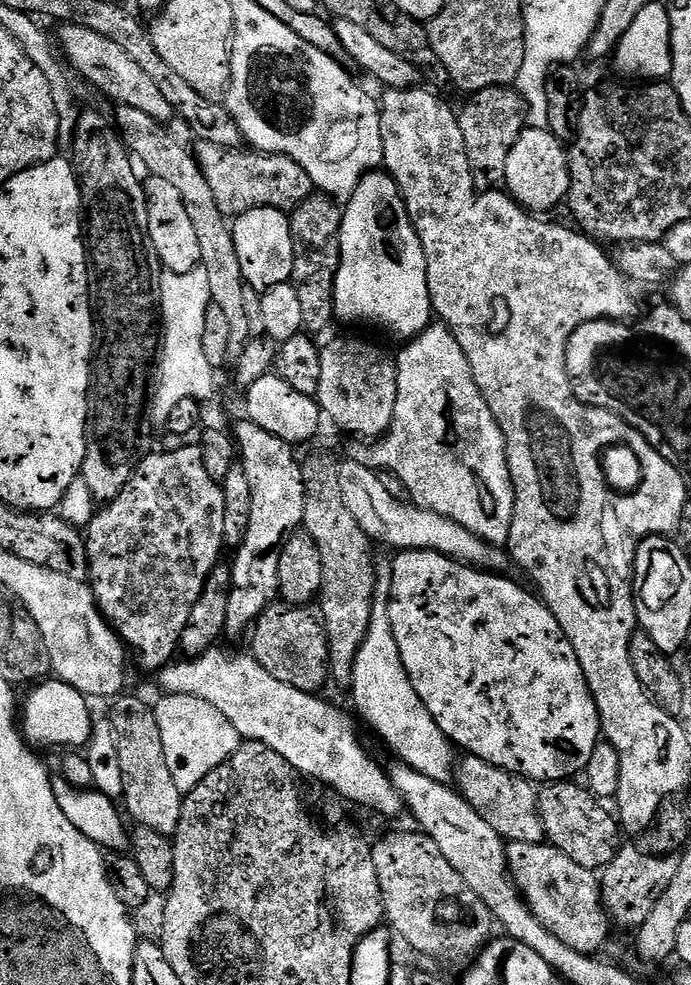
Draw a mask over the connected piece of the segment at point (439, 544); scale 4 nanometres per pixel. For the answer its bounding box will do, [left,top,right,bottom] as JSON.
[336,458,510,574]

